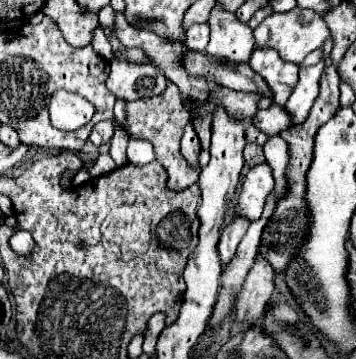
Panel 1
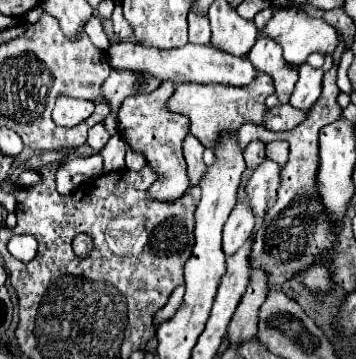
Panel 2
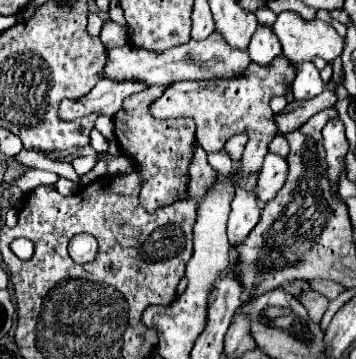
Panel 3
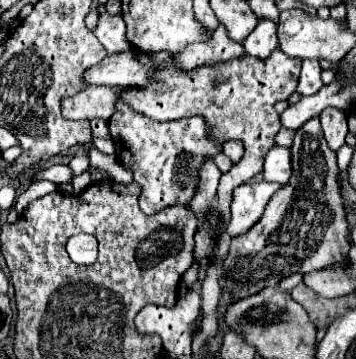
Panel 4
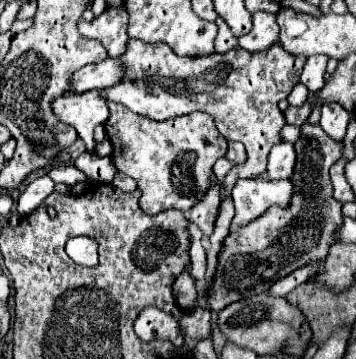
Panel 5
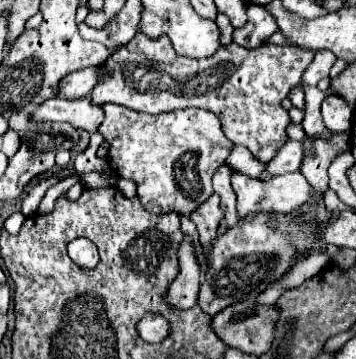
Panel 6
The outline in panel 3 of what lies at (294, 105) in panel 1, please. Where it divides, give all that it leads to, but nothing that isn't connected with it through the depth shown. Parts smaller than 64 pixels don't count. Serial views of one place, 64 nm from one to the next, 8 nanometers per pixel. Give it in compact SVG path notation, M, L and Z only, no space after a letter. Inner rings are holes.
M304 62L298 66L298 74L296 80L292 84L292 94L296 100L308 100L316 94L320 94L324 90L322 78L318 68L312 62Z

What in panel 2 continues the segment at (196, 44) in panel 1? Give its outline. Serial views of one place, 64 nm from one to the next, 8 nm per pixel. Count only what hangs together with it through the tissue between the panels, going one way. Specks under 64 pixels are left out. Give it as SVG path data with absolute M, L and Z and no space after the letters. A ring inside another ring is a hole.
M192 10L190 16L188 16L188 32L190 32L190 42L194 42L194 44L208 44L210 42L208 14Z

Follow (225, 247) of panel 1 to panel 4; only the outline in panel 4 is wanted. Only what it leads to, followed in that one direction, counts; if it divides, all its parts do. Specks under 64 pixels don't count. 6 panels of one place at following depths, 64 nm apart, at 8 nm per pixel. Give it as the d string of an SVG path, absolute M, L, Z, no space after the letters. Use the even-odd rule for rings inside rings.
M254 182L254 184L240 184L234 188L232 198L232 220L228 224L228 232L232 236L238 236L240 232L246 232L252 224L256 224L270 202L270 198L284 188L282 184L270 184L270 182Z

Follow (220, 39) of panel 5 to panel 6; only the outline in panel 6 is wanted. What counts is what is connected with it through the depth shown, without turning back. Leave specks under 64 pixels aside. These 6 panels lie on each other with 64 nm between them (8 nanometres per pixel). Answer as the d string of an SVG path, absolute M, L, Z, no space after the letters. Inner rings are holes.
M218 14L216 24L218 24L220 32L222 32L222 40L224 40L224 44L230 44L230 42L232 42L232 32L234 32L234 28L232 28L232 22L228 20L228 16Z

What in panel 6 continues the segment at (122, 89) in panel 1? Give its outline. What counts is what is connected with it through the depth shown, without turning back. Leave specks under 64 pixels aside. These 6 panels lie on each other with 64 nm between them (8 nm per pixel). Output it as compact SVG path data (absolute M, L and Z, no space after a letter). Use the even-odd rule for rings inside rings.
M56 96L38 104L32 120L60 120L60 122L70 122L78 130L88 130L90 134L96 132L100 120L102 120L102 108L92 106L90 98L80 98L68 100L63 96ZM88 104L88 108L86 108Z

